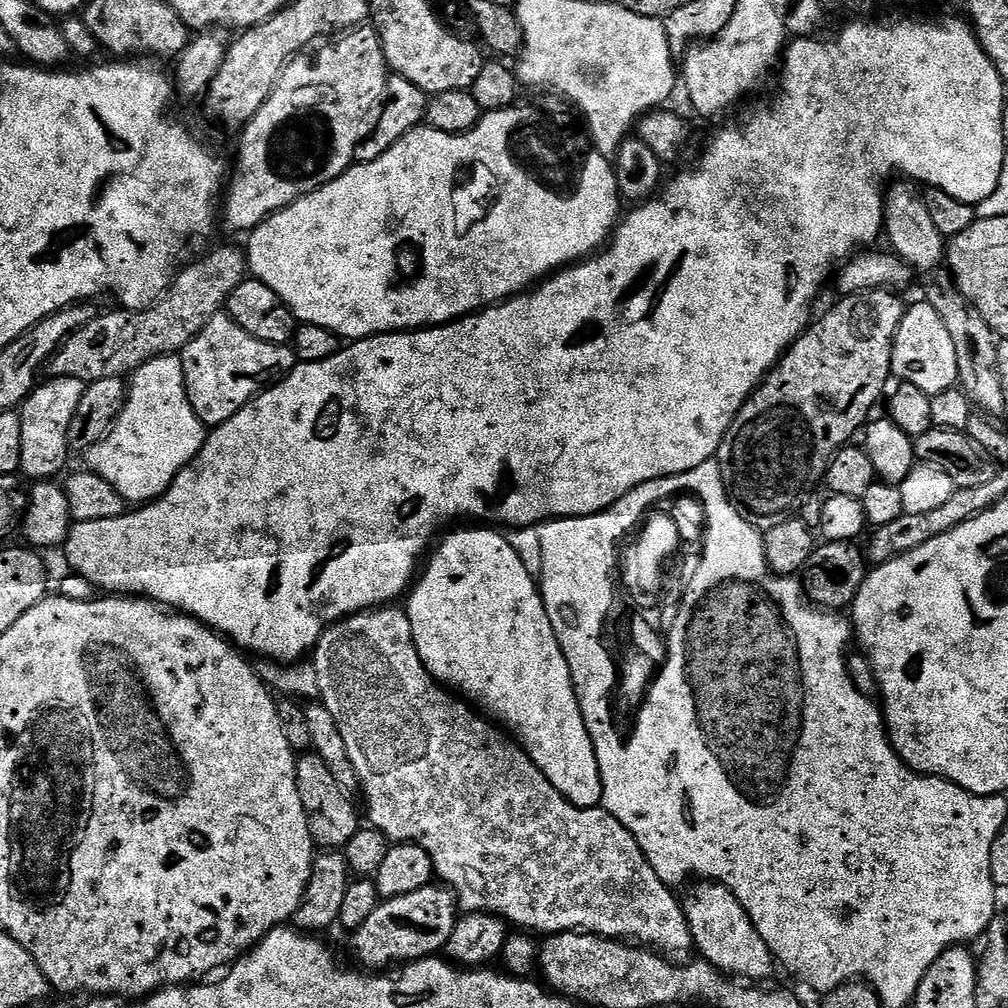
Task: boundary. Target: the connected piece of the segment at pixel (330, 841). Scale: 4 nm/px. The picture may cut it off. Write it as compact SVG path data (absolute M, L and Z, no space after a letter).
M304 754L296 761L298 778L298 798L302 798L302 810L306 810L306 822L312 835L312 843L320 850L343 850L350 838L362 826L362 820L356 817L356 808L352 805L349 793L338 782L322 758L315 754Z

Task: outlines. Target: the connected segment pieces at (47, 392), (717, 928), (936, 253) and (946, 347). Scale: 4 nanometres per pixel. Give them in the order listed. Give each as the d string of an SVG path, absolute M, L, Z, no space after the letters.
M53 376L37 383L27 400L20 405L20 421L22 422L22 462L20 472L29 476L32 482L48 482L68 464L70 449L68 435L70 422L74 422L74 414L78 410L78 402L82 402L82 394L86 385L78 378L62 378Z
M700 882L697 885L688 900L683 901L695 951L725 976L740 977L748 982L767 981L764 979L771 974L772 968L777 967L776 958L770 946L762 942L762 934L758 934L738 898L734 898L729 888L715 882Z
M907 178L897 179L897 184L889 183L886 188L884 198L884 231L883 235L888 236L891 251L899 256L909 268L920 272L936 272L946 260L946 237L938 234L930 214L926 211L926 202L924 201L924 192L913 181Z
M920 302L907 309L896 331L896 341L892 347L892 376L897 381L913 384L929 397L957 383L958 358L954 358L954 341L946 330L946 322L938 318L927 302Z

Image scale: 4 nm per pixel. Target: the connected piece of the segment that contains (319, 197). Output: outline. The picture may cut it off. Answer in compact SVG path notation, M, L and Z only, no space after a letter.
M511 106L502 109L494 109L485 111L481 115L480 121L471 128L469 132L462 132L459 136L454 134L446 134L439 132L427 126L415 128L413 132L407 132L398 142L394 142L394 146L390 146L390 150L386 150L386 154L382 154L374 162L369 164L353 163L348 171L343 172L338 178L331 180L329 184L323 184L318 190L314 190L310 194L306 194L302 198L298 198L290 206L283 208L281 212L276 212L267 220L261 222L258 227L253 228L247 237L248 248L246 247L246 259L248 261L249 273L255 279L266 282L266 286L270 286L270 290L274 290L274 294L278 294L278 298L282 298L282 302L286 302L286 306L292 311L293 316L302 324L313 324L314 326L322 326L326 330L330 330L335 336L343 338L345 341L364 340L368 336L380 336L383 332L407 332L409 330L419 330L422 328L436 328L440 324L451 324L454 320L461 320L463 316L470 316L474 312L479 312L482 308L491 308L497 302L503 302L535 285L537 282L543 281L545 278L557 273L562 268L569 267L595 253L609 239L610 233L613 231L614 225L617 223L618 215L612 209L612 200L608 196L592 196L592 187L594 186L594 174L598 172L609 171L610 160L607 156L601 156L599 152L595 152L592 160L588 160L588 168L584 168L584 180L580 180L580 192L576 192L573 200L556 200L556 196L548 196L548 192L544 192L544 188L536 188L536 184L532 184L532 180L527 180L524 172L516 172L516 164L512 164L512 160L508 160L505 154L498 146L498 130L504 129L506 126L516 124L516 120L522 119L526 114L526 107Z

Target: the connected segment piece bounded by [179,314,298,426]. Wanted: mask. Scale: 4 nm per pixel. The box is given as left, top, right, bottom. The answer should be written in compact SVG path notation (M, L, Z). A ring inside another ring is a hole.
M217 314L210 317L206 326L179 353L179 357L184 371L184 385L188 401L194 414L206 426L221 424L234 414L238 414L238 410L242 410L242 406L246 406L265 388L291 374L292 369L298 363L296 355L292 353L288 344L262 342L258 338L246 334L246 330L242 330L242 326L234 323L227 314Z

